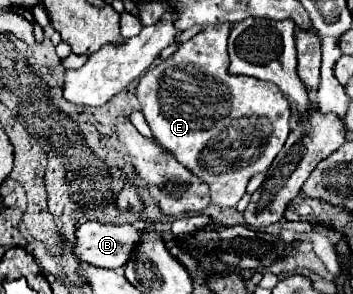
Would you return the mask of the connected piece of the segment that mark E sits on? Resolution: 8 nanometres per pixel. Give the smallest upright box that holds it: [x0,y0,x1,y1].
[137,25,291,207]

